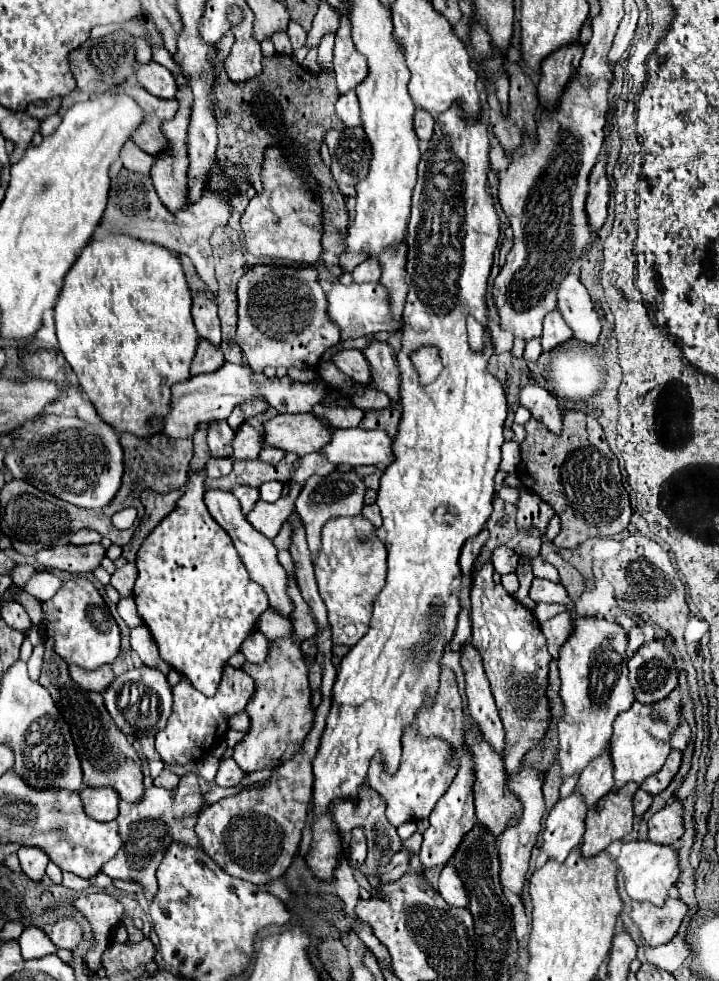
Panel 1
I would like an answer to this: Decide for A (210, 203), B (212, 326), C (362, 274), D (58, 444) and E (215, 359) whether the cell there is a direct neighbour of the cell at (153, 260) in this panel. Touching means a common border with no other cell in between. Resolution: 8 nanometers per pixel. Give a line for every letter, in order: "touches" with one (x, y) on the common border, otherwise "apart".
A: touches (144, 240)
B: touches (191, 316)
C: apart
D: touches (96, 410)
E: touches (193, 357)

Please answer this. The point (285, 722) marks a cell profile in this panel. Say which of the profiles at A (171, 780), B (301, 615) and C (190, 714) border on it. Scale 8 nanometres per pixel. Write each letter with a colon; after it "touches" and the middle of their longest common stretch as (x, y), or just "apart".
A: apart
B: touches (295, 640)
C: touches (254, 686)

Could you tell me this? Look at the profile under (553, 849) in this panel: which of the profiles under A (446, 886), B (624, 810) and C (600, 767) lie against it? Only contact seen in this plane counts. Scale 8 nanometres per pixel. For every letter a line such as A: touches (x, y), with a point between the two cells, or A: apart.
A: apart
B: touches (584, 829)
C: touches (582, 800)

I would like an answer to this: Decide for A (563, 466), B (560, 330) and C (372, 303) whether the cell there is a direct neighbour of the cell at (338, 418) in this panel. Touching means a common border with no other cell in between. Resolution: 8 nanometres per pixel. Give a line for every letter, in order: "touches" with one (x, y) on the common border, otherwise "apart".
A: apart
B: apart
C: apart

